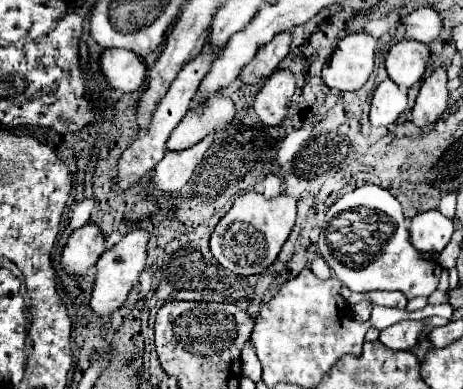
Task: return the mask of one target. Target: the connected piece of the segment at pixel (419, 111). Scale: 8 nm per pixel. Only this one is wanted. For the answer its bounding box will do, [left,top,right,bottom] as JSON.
[411,68,447,126]

